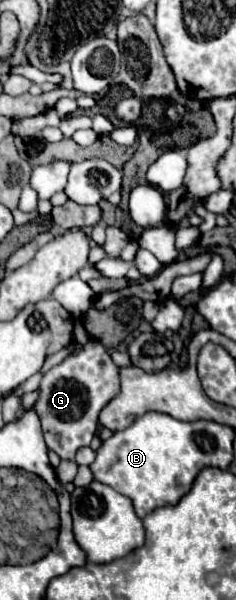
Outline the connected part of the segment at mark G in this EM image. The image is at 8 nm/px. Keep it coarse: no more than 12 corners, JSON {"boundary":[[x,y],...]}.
{"boundary":[[92,339],[52,367],[34,411],[48,449],[74,459],[118,395]]}

